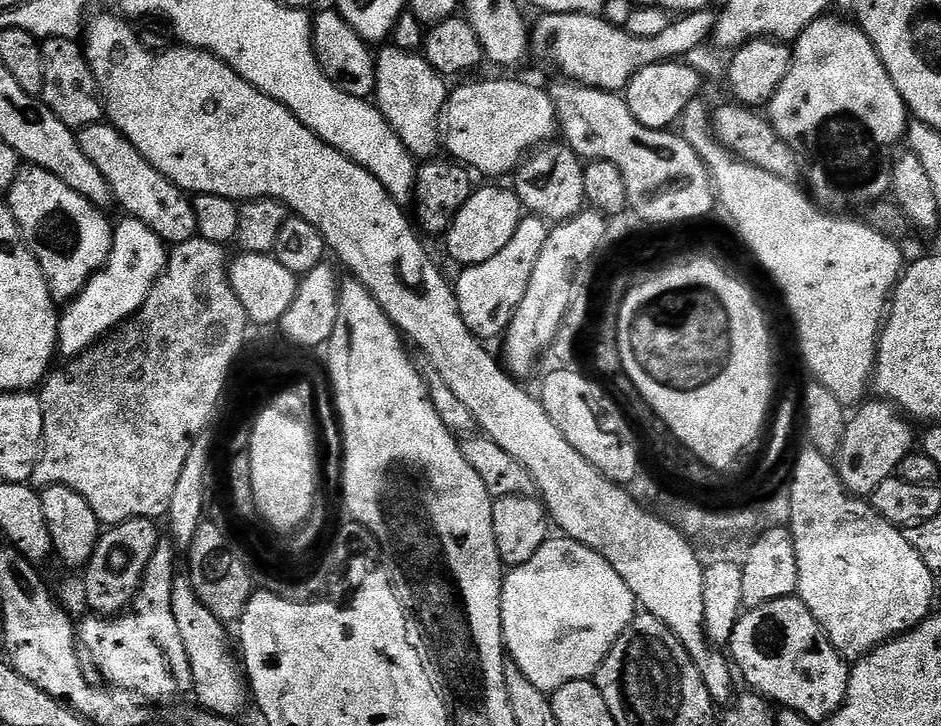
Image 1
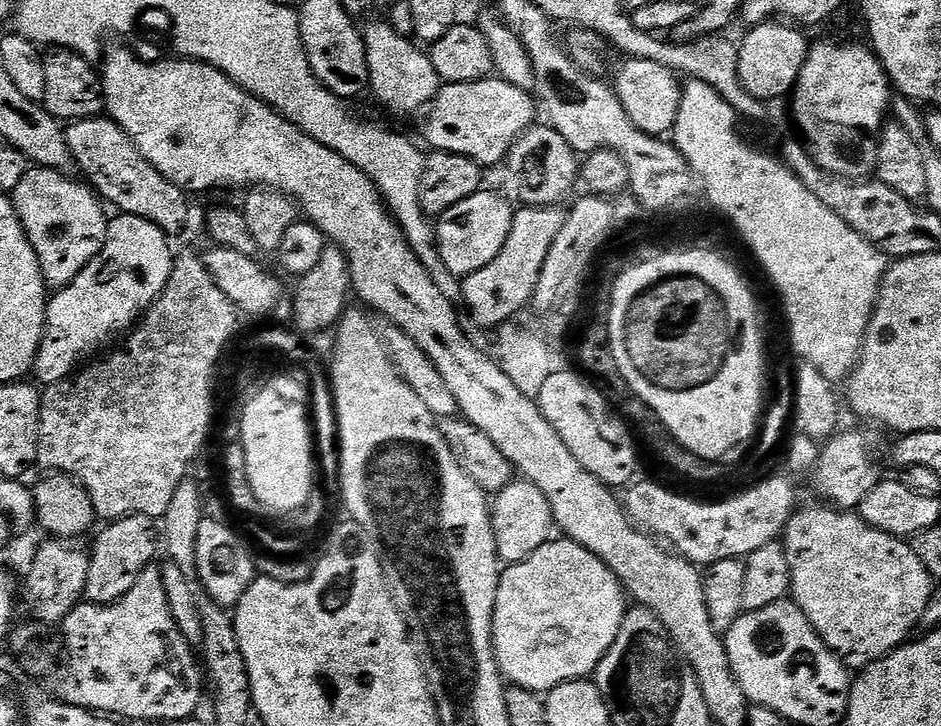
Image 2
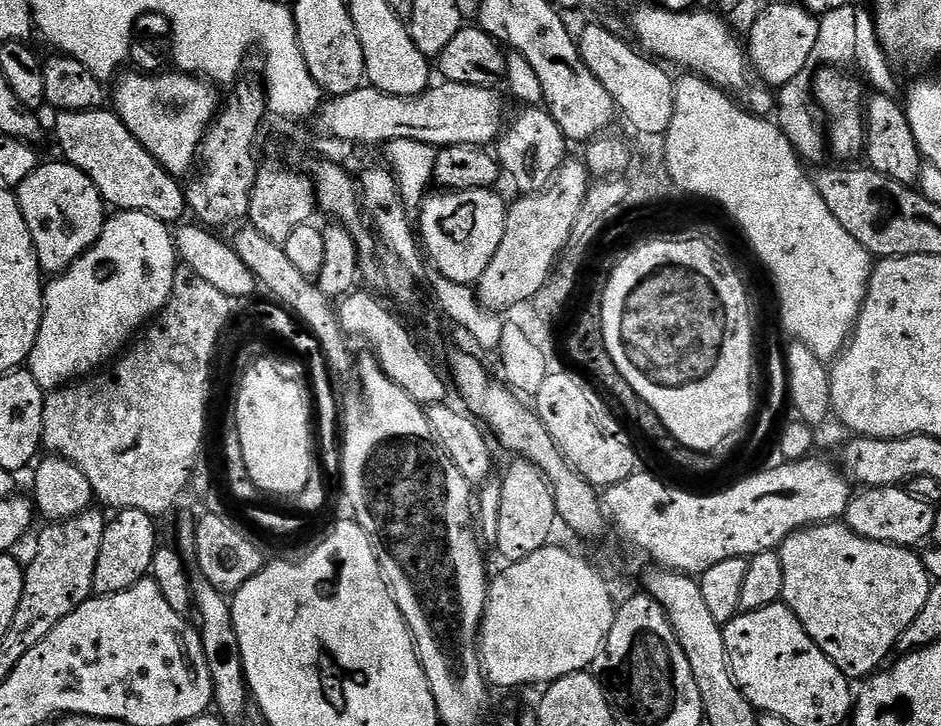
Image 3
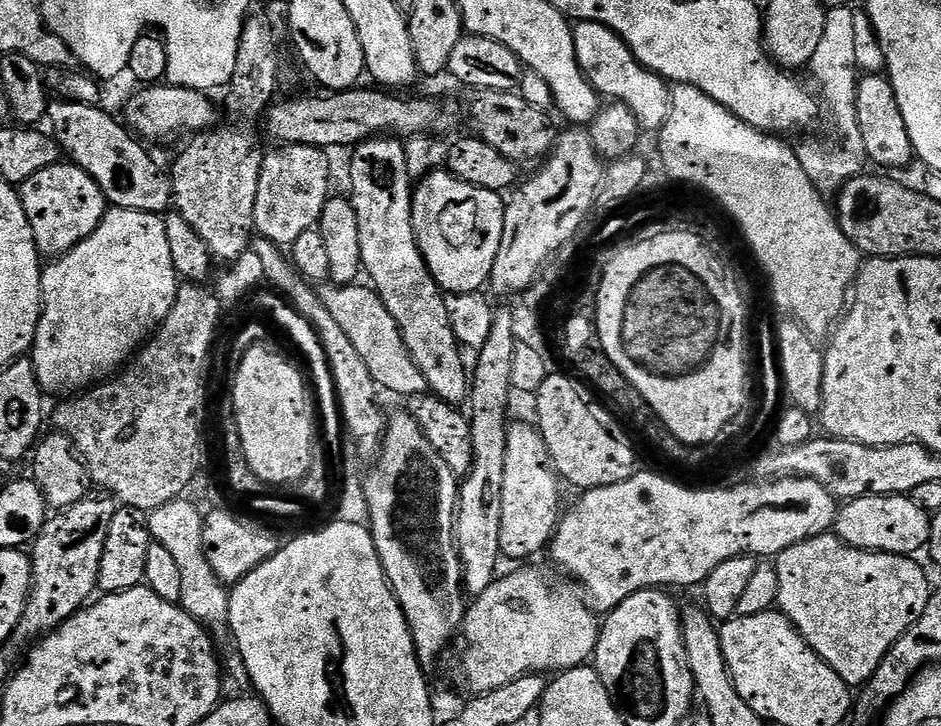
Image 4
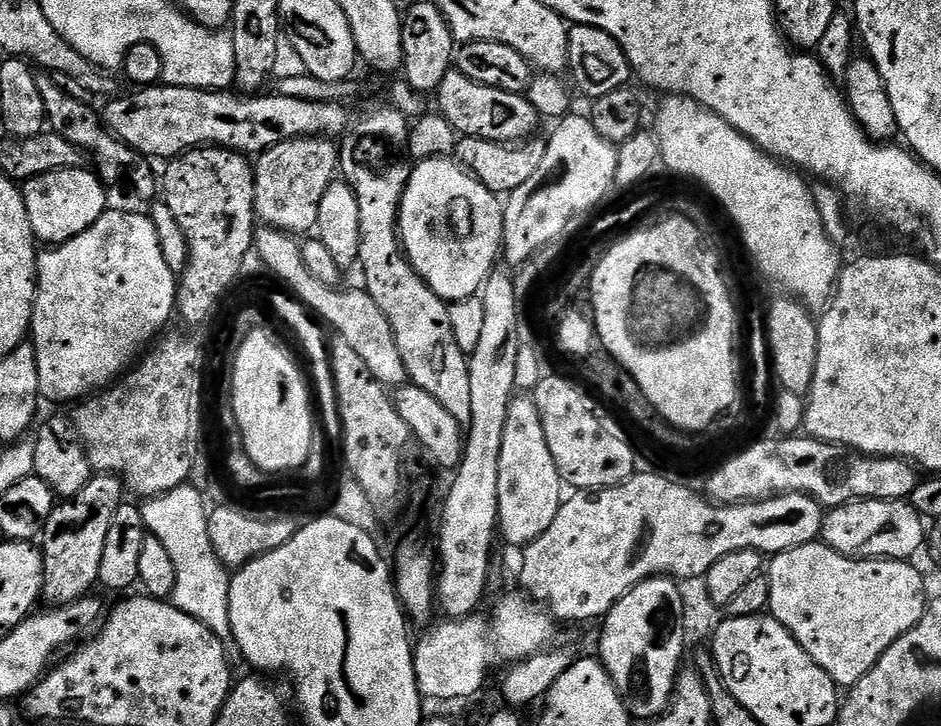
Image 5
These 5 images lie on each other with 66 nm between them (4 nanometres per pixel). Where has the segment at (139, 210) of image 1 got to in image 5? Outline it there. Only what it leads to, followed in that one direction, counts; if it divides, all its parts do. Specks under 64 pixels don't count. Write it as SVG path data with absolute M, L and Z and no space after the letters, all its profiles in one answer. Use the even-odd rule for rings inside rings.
M48 74L37 75L38 90L42 94L44 103L44 114L51 131L58 133L66 142L70 142L75 148L87 154L96 165L94 171L100 177L101 182L109 189L125 188L128 192L133 192L140 200L152 202L158 196L158 176L152 173L149 157L143 156L141 152L136 152L130 146L126 146L117 136L113 136L107 128L102 126L101 117L97 109L92 104L83 104L70 94L58 90L55 79Z

